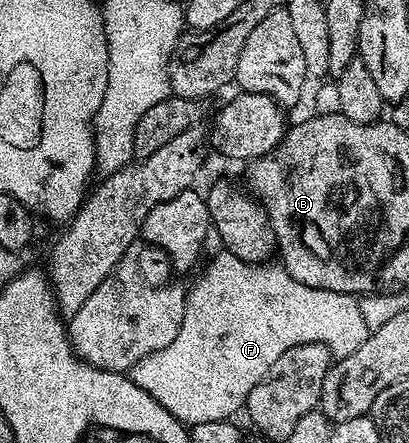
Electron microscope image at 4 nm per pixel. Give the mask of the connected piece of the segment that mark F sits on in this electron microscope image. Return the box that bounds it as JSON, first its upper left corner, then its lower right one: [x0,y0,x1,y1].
[128,251,371,427]

